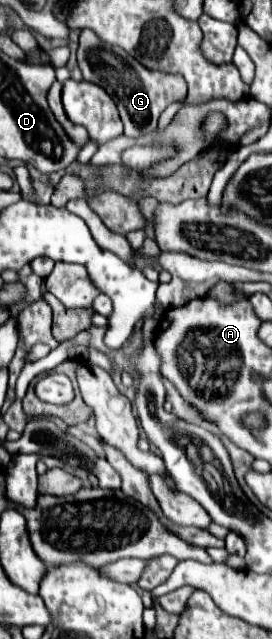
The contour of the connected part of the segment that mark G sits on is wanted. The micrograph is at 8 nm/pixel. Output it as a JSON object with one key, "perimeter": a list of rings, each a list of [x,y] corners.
{"perimeter":[[[91,29],[81,31],[77,59],[79,59],[83,79],[89,83],[101,85],[113,97],[113,101],[119,109],[121,121],[125,125],[127,137],[141,137],[141,135],[153,133],[161,111],[165,111],[167,105],[185,99],[185,95],[187,95],[187,85],[185,85],[183,77],[163,75],[159,71],[145,69],[139,61],[135,61],[121,47],[103,43]]]}

